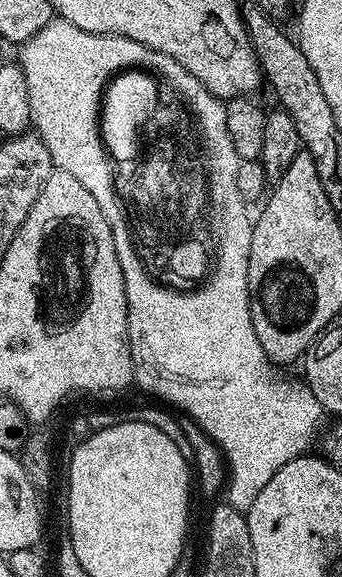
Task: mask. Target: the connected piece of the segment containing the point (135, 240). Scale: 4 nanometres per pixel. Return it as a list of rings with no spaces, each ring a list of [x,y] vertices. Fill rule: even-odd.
[[[58,17],[42,24],[38,30],[24,45],[21,58],[25,85],[29,85],[31,127],[34,134],[45,141],[52,164],[69,173],[69,177],[77,177],[77,181],[97,197],[97,205],[101,205],[101,213],[105,213],[105,221],[109,221],[125,277],[127,336],[131,339],[134,382],[140,383],[149,394],[164,399],[159,400],[164,404],[180,407],[187,414],[184,416],[214,441],[229,468],[226,502],[245,513],[253,501],[257,501],[257,493],[269,485],[273,473],[310,448],[307,446],[311,443],[311,434],[325,412],[306,382],[278,383],[267,372],[269,360],[263,354],[261,341],[257,341],[257,329],[253,329],[251,316],[247,274],[252,224],[249,219],[247,223],[248,204],[241,196],[235,198],[235,221],[227,219],[227,227],[223,227],[223,241],[213,243],[213,237],[207,235],[203,239],[207,245],[207,251],[203,251],[207,259],[207,275],[203,275],[203,281],[207,281],[205,293],[199,291],[195,279],[173,279],[177,271],[177,253],[181,253],[181,245],[195,235],[199,211],[205,207],[205,199],[211,199],[213,137],[211,127],[205,123],[205,107],[201,105],[207,90],[193,73],[173,61],[173,57],[157,53],[132,39],[120,35],[94,35]],[[117,65],[129,67],[131,71],[127,75],[147,77],[155,89],[151,109],[135,133],[135,153],[127,159],[117,157],[109,147],[105,115],[101,115],[95,105],[103,79]],[[145,275],[163,275],[163,281],[147,279]],[[171,279],[183,283],[177,285]],[[157,281],[161,281],[159,287],[153,285]]]

